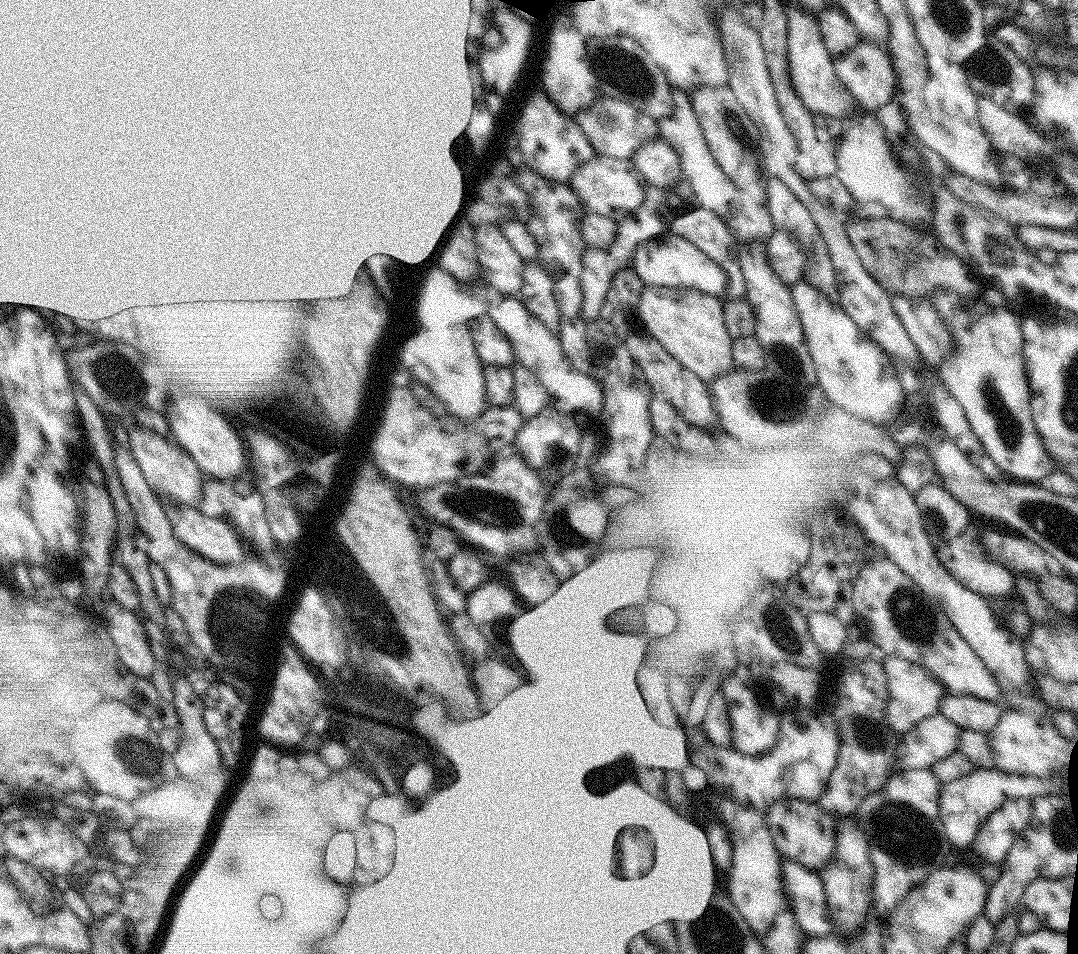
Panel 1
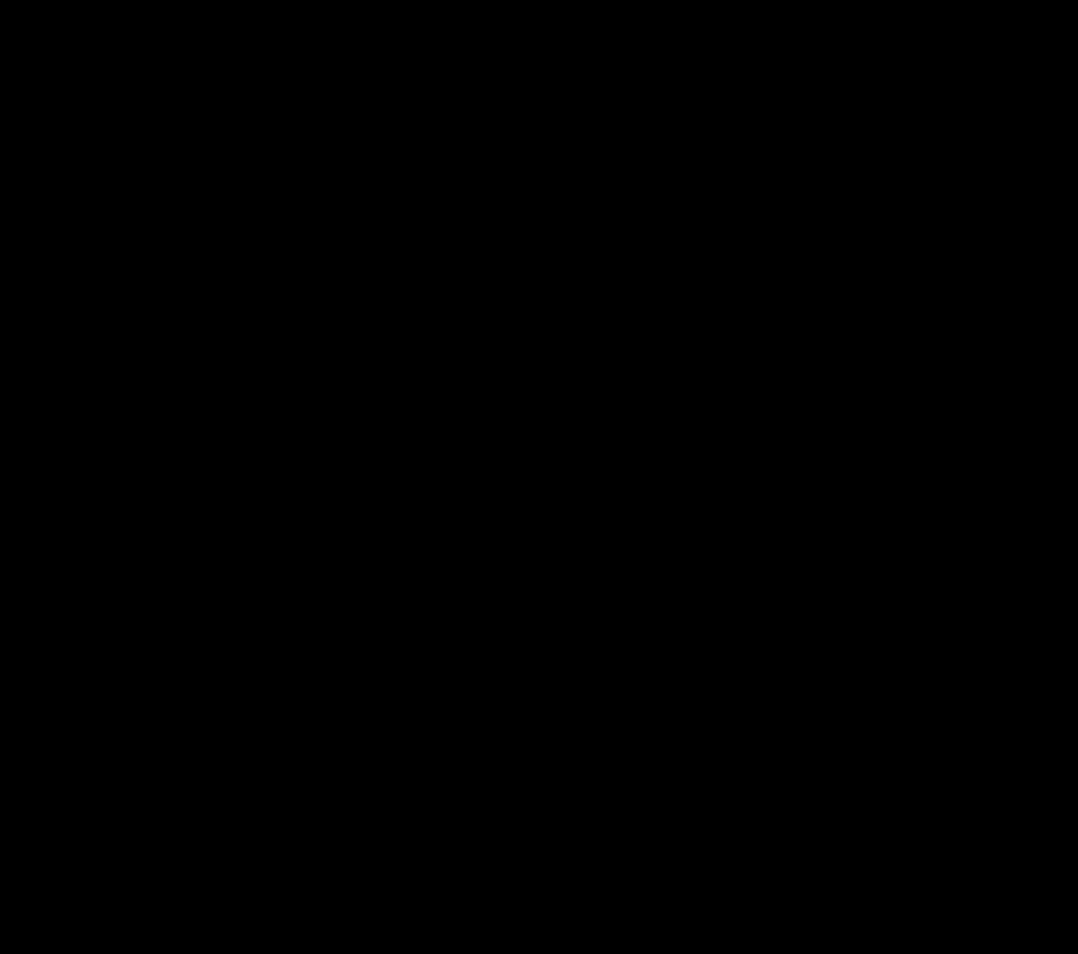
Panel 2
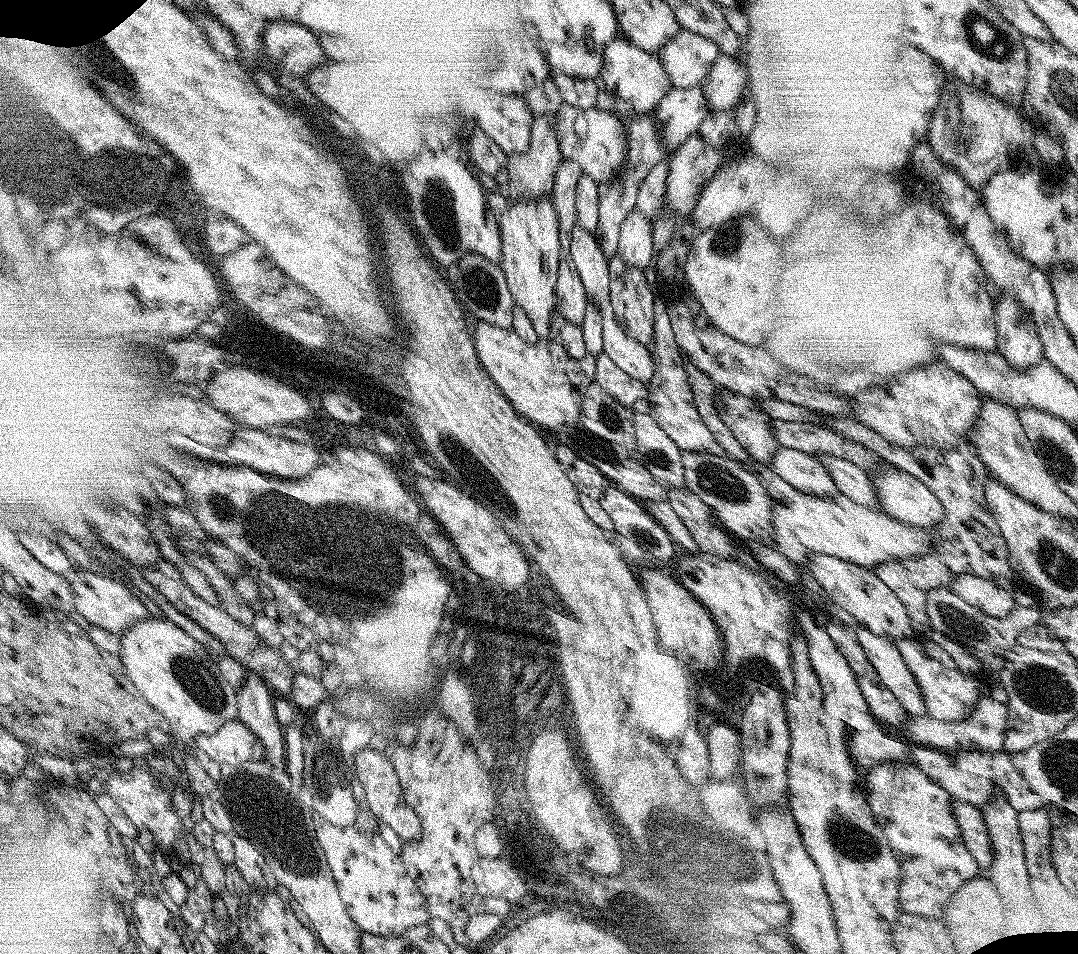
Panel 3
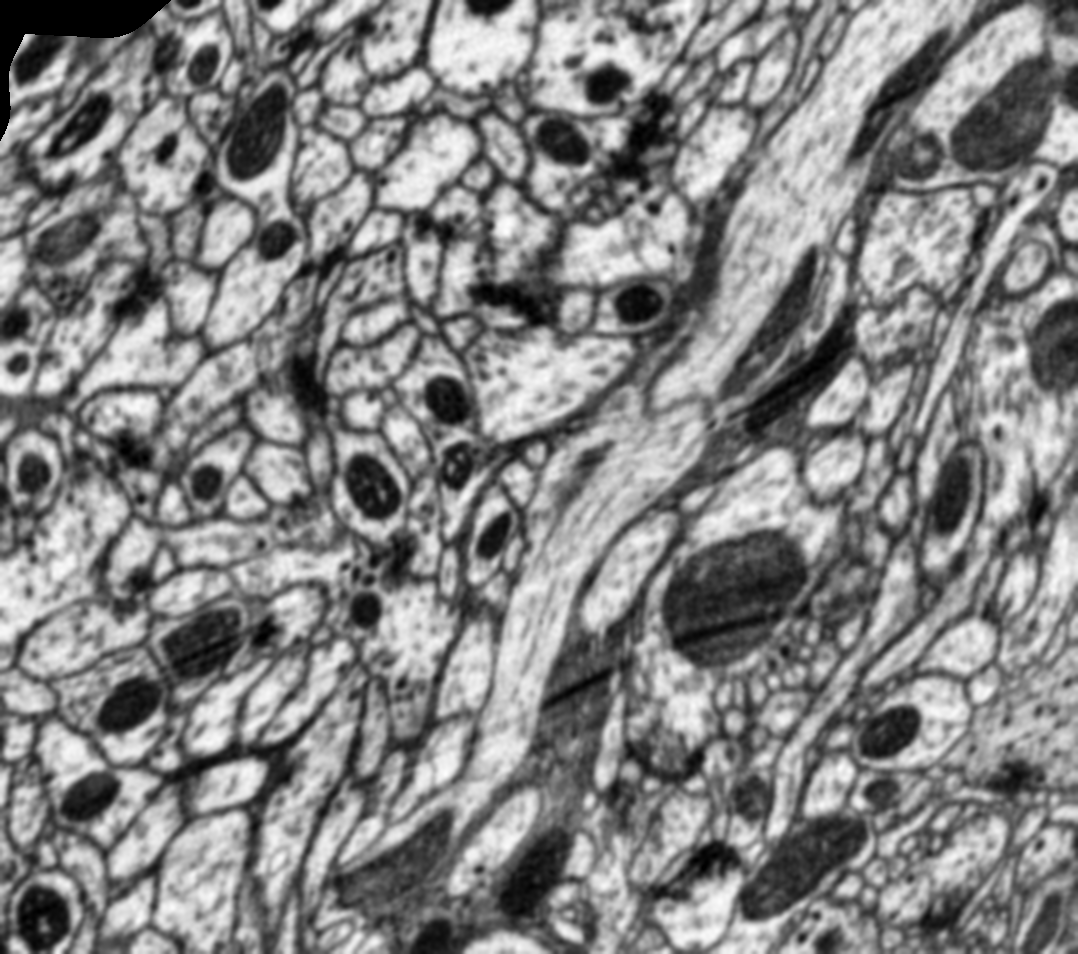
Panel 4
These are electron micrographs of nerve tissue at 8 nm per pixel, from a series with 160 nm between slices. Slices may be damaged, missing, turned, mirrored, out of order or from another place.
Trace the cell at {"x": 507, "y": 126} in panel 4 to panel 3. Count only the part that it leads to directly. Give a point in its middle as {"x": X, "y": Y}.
{"x": 535, "y": 173}

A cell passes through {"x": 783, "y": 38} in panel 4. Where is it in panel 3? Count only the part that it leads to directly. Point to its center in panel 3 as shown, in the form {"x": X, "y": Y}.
{"x": 292, "y": 49}

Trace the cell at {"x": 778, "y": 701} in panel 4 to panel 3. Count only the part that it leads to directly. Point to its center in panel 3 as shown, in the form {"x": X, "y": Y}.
{"x": 239, "y": 641}

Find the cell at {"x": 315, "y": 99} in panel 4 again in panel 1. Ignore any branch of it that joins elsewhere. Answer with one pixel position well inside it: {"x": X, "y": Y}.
{"x": 657, "y": 162}

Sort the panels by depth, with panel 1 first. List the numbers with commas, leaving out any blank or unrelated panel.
1, 3, 4

